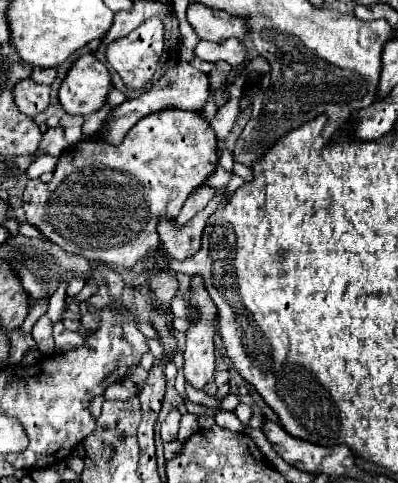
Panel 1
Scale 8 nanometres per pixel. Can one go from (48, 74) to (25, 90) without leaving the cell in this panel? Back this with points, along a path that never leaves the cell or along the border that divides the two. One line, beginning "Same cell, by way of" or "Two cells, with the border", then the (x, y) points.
Two cells, with the border (29, 78), (29, 80), (34, 80), (36, 83), (46, 84), (50, 86)

